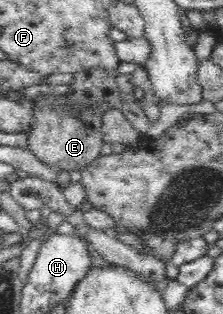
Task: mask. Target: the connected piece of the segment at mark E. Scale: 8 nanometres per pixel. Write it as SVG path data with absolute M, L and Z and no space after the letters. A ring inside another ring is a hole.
M90 68L87 70L79 71L73 75L72 93L68 94L39 94L35 98L35 104L32 107L33 120L31 130L29 131L27 148L32 150L34 156L40 159L40 161L50 167L54 167L56 170L66 171L81 171L87 165L90 165L98 156L100 156L100 150L104 143L104 132L102 131L102 117L106 111L112 108L120 109L121 99L123 95L121 89L116 83L116 76L118 70L107 70L104 68ZM66 103L73 103L77 109L81 109L77 114L70 116L68 112L64 112L64 105Z

